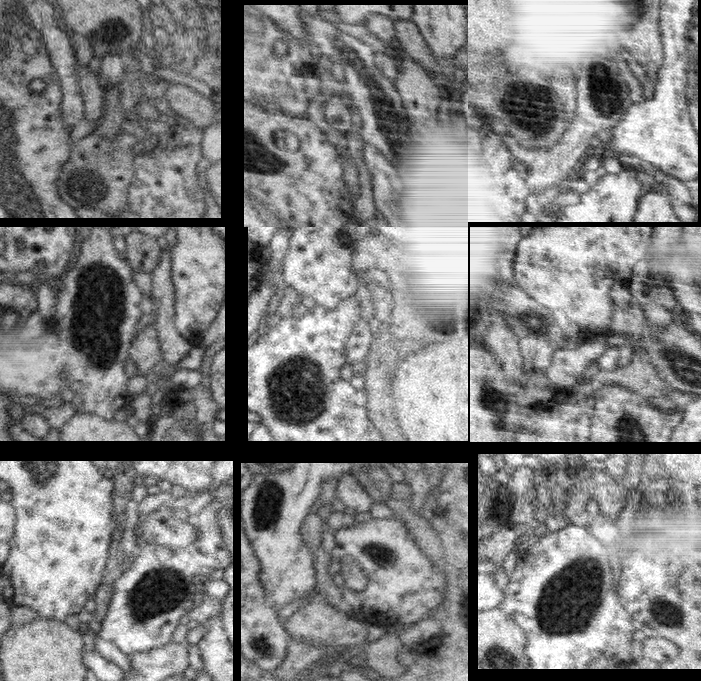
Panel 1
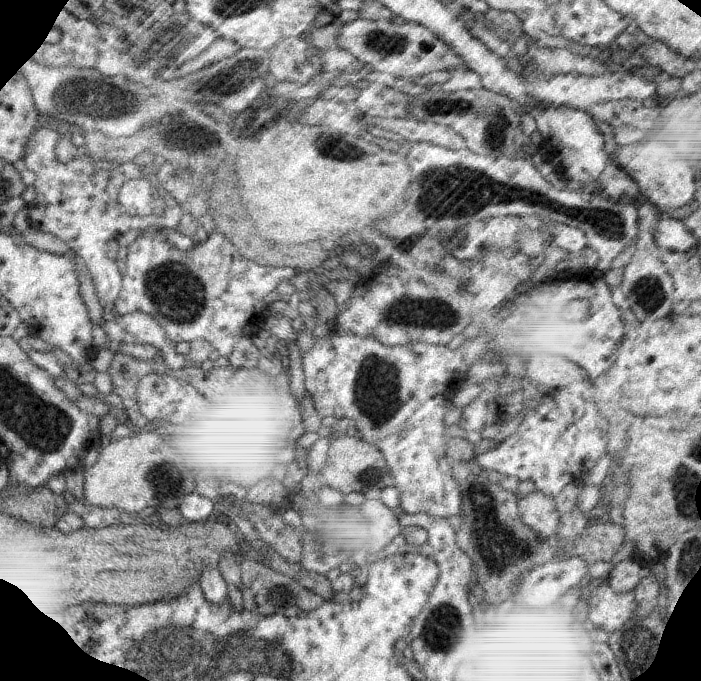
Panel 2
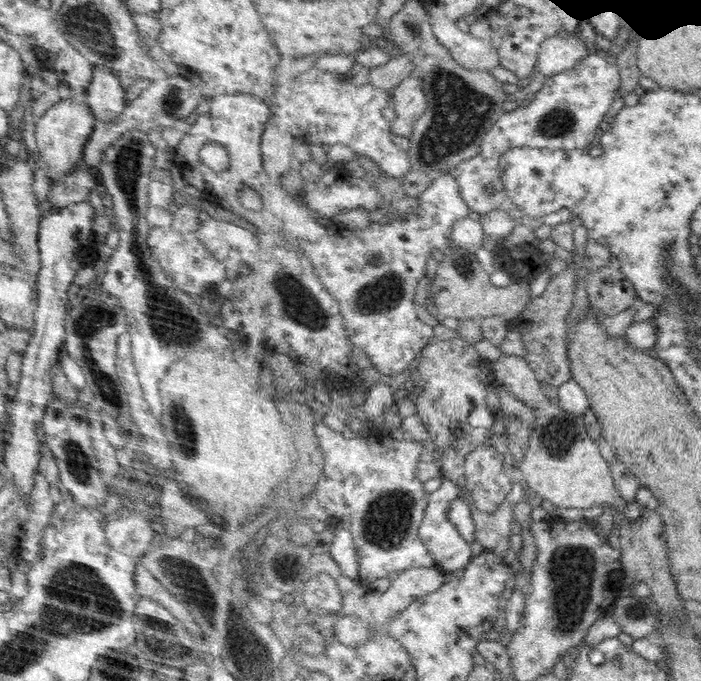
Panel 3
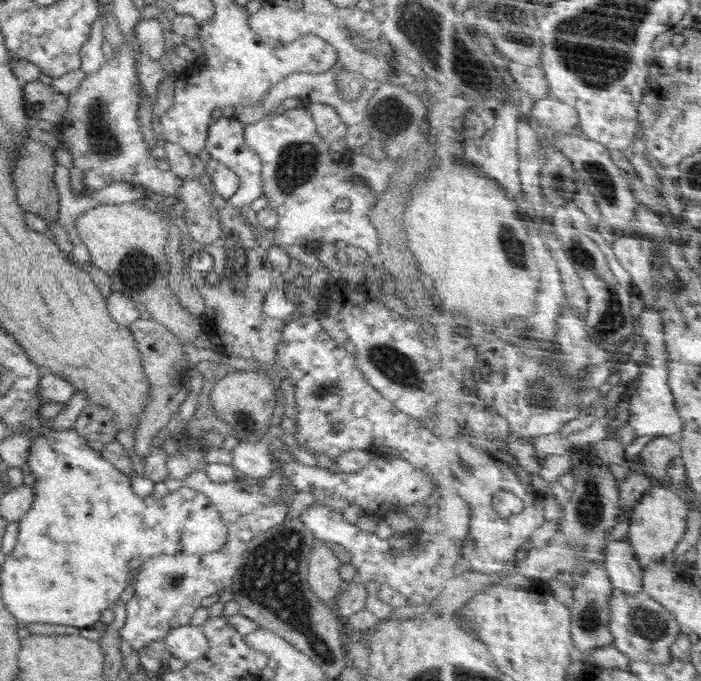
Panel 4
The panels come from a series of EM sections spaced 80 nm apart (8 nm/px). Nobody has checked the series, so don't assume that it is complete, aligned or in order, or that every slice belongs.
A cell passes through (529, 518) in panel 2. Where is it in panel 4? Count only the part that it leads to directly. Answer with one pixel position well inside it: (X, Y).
(324, 578)

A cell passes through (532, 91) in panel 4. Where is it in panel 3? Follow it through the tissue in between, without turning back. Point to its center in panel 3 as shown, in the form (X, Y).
(146, 586)

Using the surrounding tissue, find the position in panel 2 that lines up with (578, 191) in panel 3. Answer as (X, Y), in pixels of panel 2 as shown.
(374, 612)

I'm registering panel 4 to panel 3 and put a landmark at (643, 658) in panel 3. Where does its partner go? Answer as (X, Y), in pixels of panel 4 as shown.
(22, 60)

